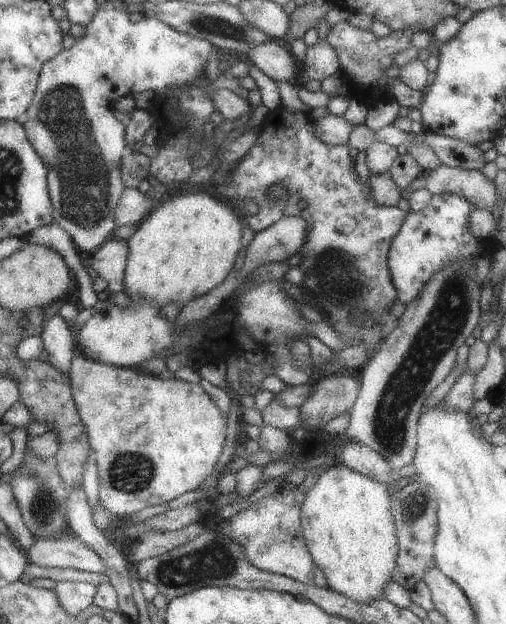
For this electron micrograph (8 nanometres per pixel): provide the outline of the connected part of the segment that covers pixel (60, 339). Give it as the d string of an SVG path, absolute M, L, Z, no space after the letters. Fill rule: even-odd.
M53 315L42 326L39 334L43 349L46 350L47 363L61 373L67 373L75 352L74 335L68 331L66 323Z

